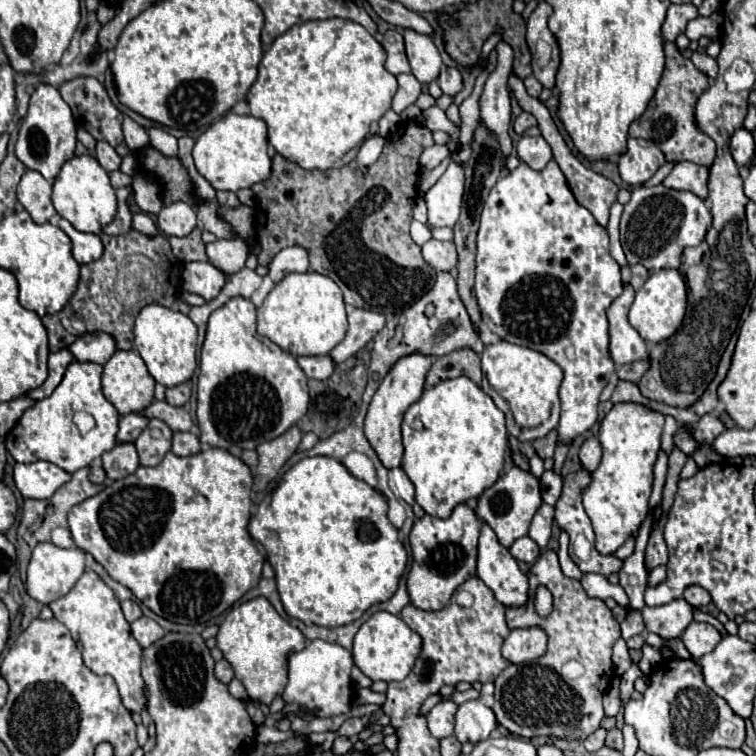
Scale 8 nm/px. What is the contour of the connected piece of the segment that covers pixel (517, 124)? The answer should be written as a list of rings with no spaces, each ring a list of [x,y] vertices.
[[[520,113],[516,119],[514,119],[514,131],[516,133],[524,133],[528,127],[532,127],[532,125],[536,125],[536,117],[534,115],[530,115],[530,113]]]

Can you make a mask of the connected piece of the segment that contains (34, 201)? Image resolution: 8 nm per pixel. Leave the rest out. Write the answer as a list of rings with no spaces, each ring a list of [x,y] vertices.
[[[26,171],[18,183],[18,201],[30,213],[34,223],[46,223],[54,213],[52,205],[52,183],[46,181],[38,171]]]

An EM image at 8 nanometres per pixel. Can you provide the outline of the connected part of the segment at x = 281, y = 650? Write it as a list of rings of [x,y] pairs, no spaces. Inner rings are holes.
[[[256,597],[238,607],[232,607],[220,625],[216,639],[224,659],[230,661],[236,679],[240,679],[240,683],[246,687],[248,697],[266,705],[270,705],[272,699],[286,687],[288,655],[306,647],[306,637],[302,637],[300,629],[282,619],[266,597]]]

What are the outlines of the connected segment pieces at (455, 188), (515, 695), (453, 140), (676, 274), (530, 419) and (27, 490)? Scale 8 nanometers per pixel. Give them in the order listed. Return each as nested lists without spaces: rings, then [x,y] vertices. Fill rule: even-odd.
[[[450,161],[442,177],[426,191],[428,227],[454,227],[464,193],[464,165]]]
[[[544,551],[538,561],[528,571],[528,601],[522,607],[508,607],[506,609],[506,623],[510,629],[518,627],[530,627],[530,625],[542,625],[542,629],[548,633],[548,651],[526,665],[508,665],[494,681],[496,685],[496,703],[494,703],[494,715],[500,725],[504,725],[510,733],[520,737],[536,737],[536,735],[548,735],[548,737],[560,737],[560,739],[578,739],[584,741],[590,733],[594,733],[600,727],[600,721],[604,717],[602,711],[602,695],[608,683],[614,677],[614,665],[612,665],[612,645],[620,639],[620,625],[612,617],[610,609],[604,605],[604,601],[588,597],[582,589],[580,581],[570,579],[562,573],[558,557],[554,551]],[[538,585],[546,585],[554,595],[554,611],[548,617],[538,617],[534,611],[534,589]]]
[[[430,107],[430,109],[426,109],[424,111],[424,125],[426,127],[430,127],[430,131],[436,131],[436,129],[440,129],[440,131],[446,131],[448,135],[450,135],[450,143],[448,143],[448,147],[454,151],[454,147],[458,145],[458,127],[446,117],[446,113],[440,109],[440,107]]]
[[[660,269],[650,275],[650,279],[644,283],[640,291],[636,291],[636,299],[630,307],[628,319],[632,327],[642,335],[648,343],[658,343],[674,335],[674,331],[680,327],[686,313],[686,283],[678,269]]]
[[[498,341],[484,349],[482,373],[481,388],[504,413],[508,435],[520,441],[534,441],[556,429],[560,417],[558,389],[564,373],[552,359],[528,347]]]
[[[34,461],[28,465],[16,463],[14,481],[26,499],[46,499],[70,481],[70,473],[48,461]]]

